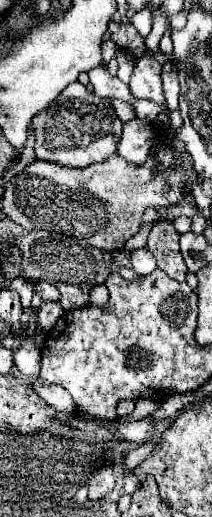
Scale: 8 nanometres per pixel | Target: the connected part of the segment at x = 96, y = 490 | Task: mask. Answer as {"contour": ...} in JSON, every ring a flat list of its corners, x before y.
{"contour":[[99,469,95,477,89,479,89,501,105,499,115,489,115,477,111,469]]}

